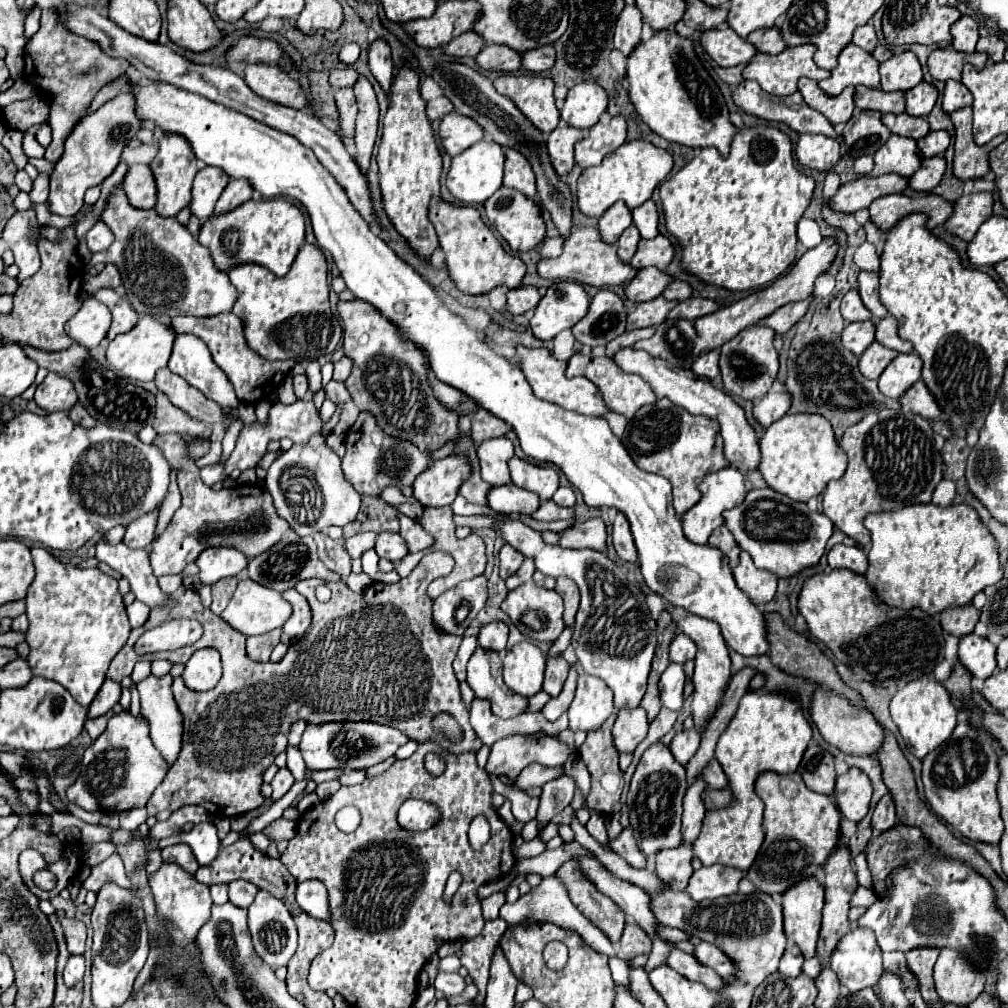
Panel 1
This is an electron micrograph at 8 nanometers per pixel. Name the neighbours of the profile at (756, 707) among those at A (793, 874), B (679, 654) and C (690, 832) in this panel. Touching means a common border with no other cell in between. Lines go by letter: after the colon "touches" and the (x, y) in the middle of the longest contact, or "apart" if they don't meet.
A: touches (762, 813)
B: apart
C: touches (701, 826)

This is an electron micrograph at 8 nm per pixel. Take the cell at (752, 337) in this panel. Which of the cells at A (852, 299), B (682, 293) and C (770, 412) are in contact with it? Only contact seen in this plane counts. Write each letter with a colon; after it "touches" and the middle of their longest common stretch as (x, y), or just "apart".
A: apart
B: apart
C: touches (762, 396)

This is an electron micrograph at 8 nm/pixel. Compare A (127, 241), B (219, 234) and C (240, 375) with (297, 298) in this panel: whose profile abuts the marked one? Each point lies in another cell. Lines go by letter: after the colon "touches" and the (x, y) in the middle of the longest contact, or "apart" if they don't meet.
A: touches (234, 287)
B: touches (268, 266)
C: touches (254, 350)

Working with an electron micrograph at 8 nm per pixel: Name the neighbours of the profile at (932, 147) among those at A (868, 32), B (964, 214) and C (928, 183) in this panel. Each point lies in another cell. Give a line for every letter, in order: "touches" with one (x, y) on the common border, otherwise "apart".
A: apart
B: apart
C: touches (933, 156)

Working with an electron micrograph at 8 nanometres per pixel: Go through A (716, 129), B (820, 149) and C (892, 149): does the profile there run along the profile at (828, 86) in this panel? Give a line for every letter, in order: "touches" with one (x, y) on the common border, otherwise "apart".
A: apart
B: apart
C: apart

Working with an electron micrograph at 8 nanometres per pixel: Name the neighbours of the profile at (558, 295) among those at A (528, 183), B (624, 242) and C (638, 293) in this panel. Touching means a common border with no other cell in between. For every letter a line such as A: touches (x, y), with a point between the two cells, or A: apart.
A: apart
B: apart
C: apart

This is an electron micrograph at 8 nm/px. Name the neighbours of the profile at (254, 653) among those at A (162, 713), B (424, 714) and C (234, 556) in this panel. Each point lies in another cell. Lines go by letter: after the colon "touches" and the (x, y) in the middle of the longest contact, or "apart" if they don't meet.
A: apart
B: touches (249, 657)
C: apart

